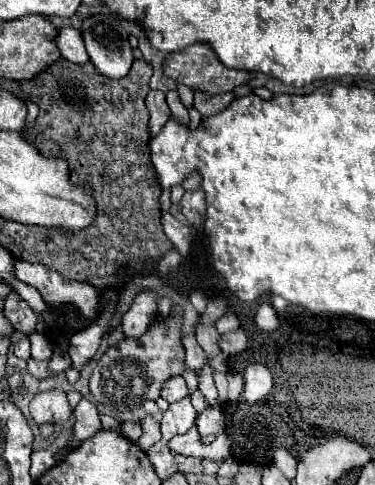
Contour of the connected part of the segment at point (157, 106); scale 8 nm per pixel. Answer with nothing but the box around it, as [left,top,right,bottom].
[147,91,171,137]

